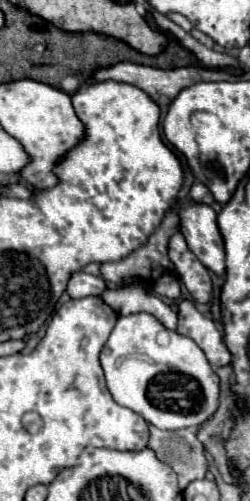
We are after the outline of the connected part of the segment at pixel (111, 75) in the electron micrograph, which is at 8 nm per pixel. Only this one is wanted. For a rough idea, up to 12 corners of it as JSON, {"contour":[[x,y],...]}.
{"contour":[[137,63],[99,69],[91,83],[119,81],[145,91],[162,122],[181,89],[197,81],[219,81],[219,69],[155,69]]}

